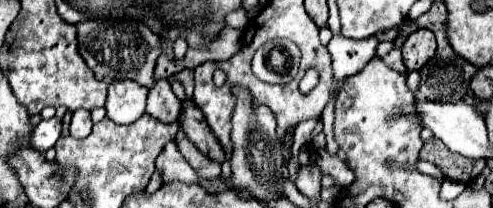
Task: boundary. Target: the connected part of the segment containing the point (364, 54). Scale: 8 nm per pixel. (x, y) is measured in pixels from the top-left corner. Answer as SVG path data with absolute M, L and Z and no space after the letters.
M333 37L327 45L331 57L333 57L333 75L335 81L347 79L351 75L355 75L367 61L371 61L375 57L375 49L377 49L377 39L375 37L367 37L361 41L355 39L347 39L347 37Z

